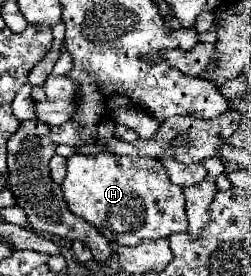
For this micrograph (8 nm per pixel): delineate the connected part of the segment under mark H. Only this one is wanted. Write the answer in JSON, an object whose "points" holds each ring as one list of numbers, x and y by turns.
{"points":[[114,153,68,157,64,199,72,213,92,223,112,245,138,245,142,239,170,237,188,229,182,189,168,179,166,167,152,157,122,157]]}

